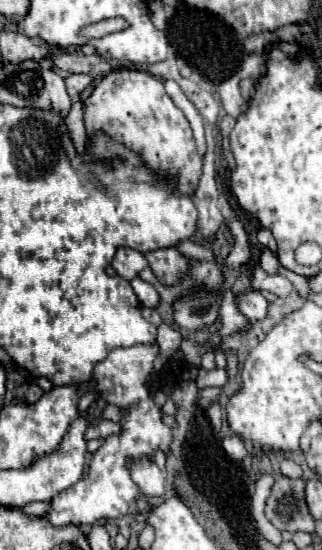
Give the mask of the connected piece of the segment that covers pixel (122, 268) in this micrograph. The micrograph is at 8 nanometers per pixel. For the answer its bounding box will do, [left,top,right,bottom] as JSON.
[112,249,148,281]

